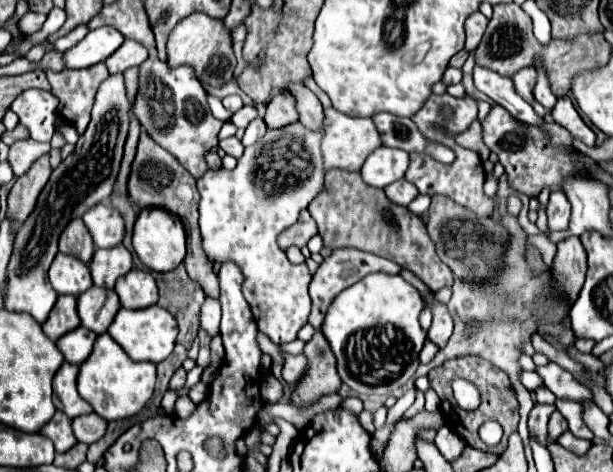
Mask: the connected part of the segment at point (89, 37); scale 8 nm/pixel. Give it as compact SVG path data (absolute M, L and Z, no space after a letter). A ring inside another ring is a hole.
M102 26L102 28L90 30L78 44L68 48L62 54L62 62L70 70L88 68L92 64L104 62L122 42L124 42L124 36L116 28Z

